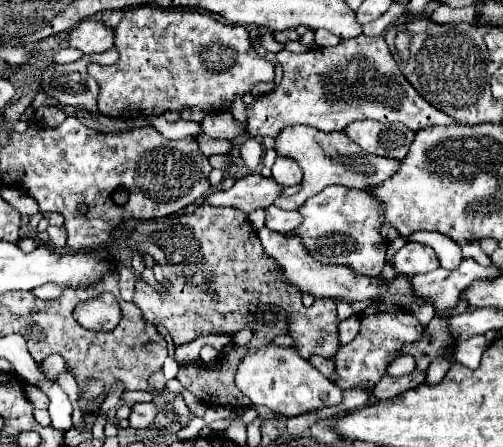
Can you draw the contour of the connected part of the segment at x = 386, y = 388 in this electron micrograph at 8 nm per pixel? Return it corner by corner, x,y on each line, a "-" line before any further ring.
416,369
416,371
408,373
408,375
402,375
402,377
384,375
384,377
380,379
380,383
374,387
372,395
374,395
376,399
380,399
380,401
386,401
386,399
392,399
392,397
408,391
408,389
418,387
418,385
424,383
424,381
426,381
426,373
420,371
420,369

